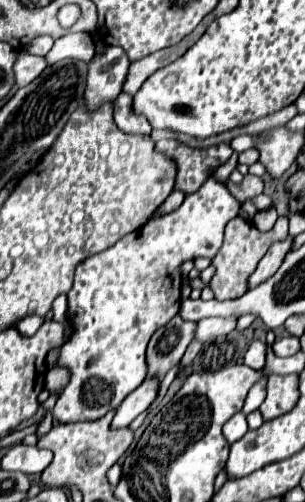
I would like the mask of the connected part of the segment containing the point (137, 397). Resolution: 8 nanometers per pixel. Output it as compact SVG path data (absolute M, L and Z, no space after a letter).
M145 380L137 390L133 390L117 408L111 426L113 428L127 428L141 412L145 412L149 408L149 404L153 402L155 394L157 394L159 382L153 380Z

